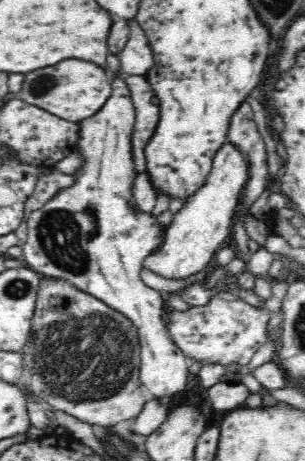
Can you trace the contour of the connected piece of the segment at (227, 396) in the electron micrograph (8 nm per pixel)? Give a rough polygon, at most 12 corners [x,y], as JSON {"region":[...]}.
{"region":[[238,381],[207,389],[211,408],[228,412],[243,406],[249,389]]}

